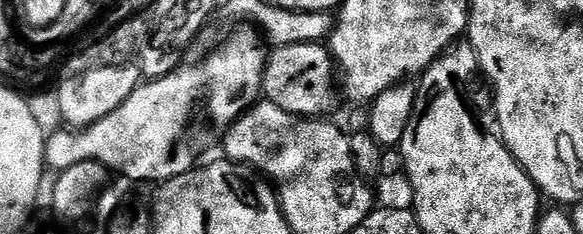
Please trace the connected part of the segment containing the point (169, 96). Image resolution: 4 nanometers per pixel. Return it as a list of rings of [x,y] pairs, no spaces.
[[[247,27],[244,33],[233,34],[204,61],[187,65],[168,77],[159,77],[148,85],[140,84],[117,111],[88,129],[72,131],[59,127],[52,137],[50,134],[46,138],[43,147],[46,168],[62,171],[77,163],[95,161],[131,183],[162,183],[188,173],[196,168],[198,157],[214,143],[215,136],[217,141],[219,125],[234,125],[260,100],[269,53],[263,50],[264,42],[261,37],[259,42],[258,36],[254,28]]]

